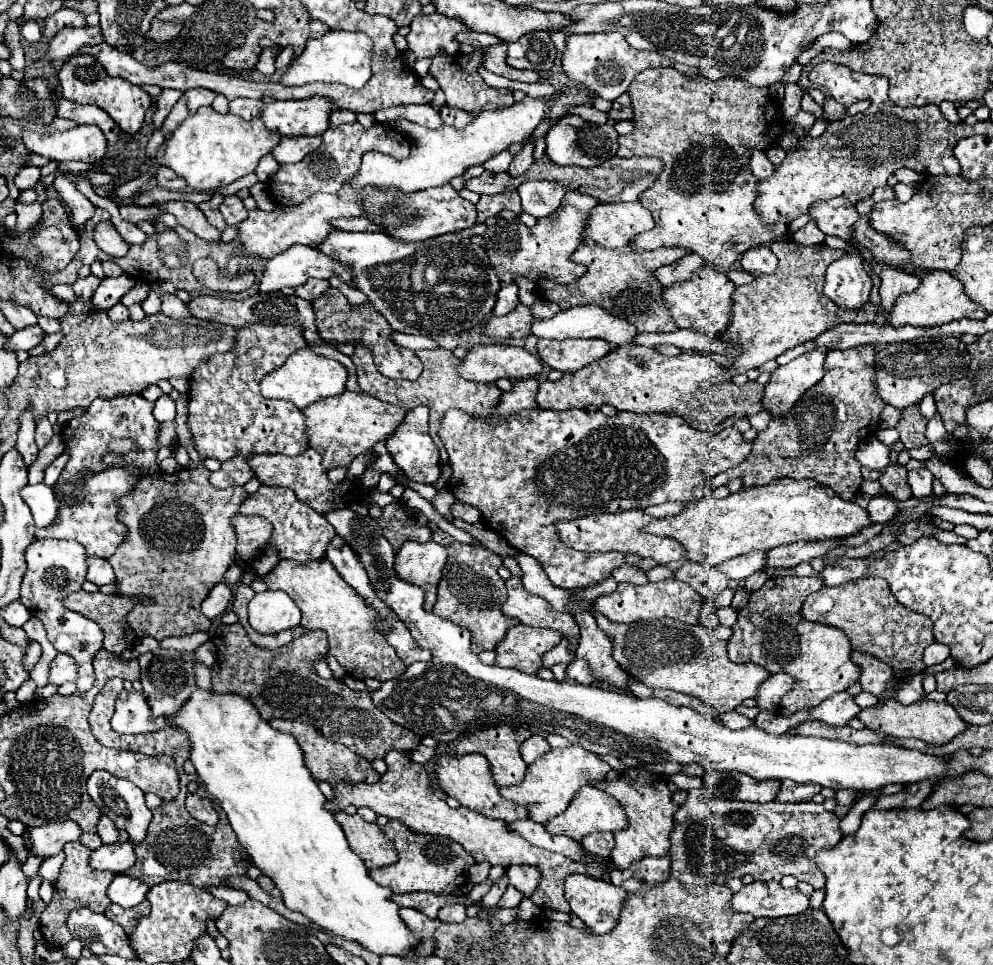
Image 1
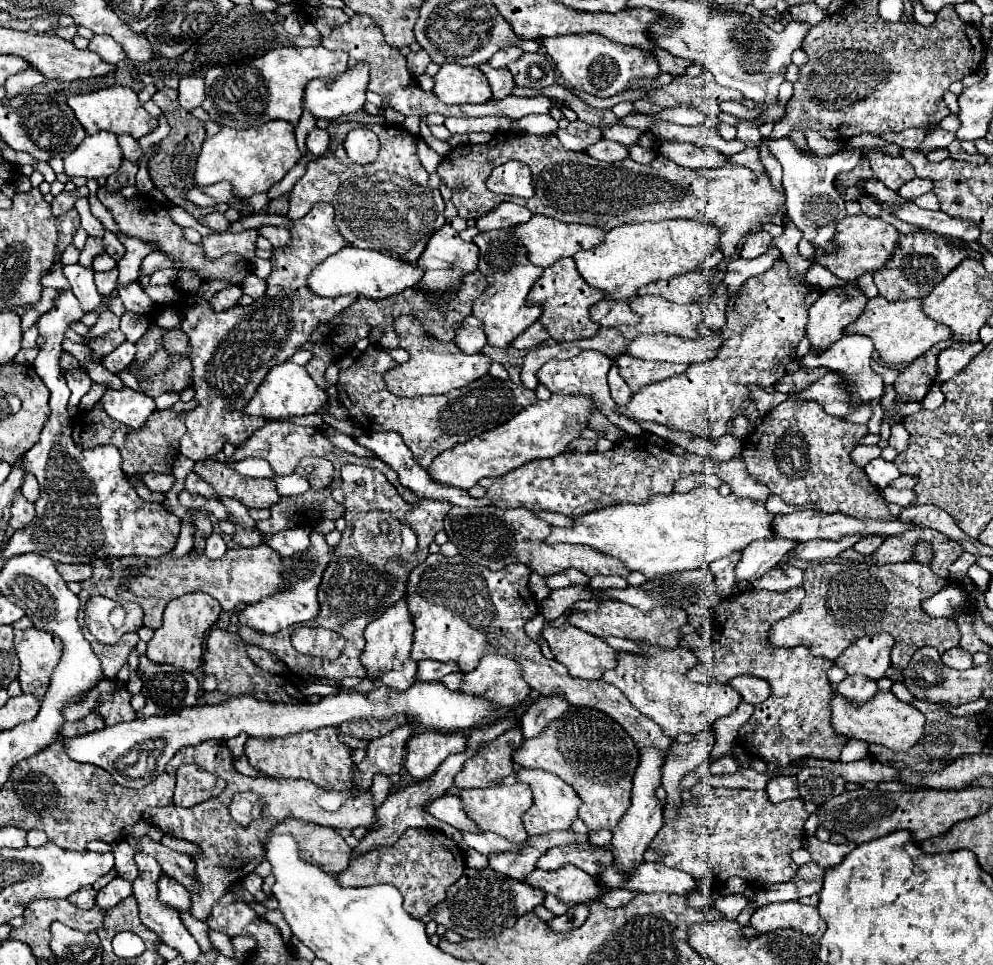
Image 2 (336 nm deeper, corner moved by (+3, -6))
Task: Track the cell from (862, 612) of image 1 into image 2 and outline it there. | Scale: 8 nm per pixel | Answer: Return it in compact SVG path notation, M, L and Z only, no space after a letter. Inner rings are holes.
M839 561L815 563L803 571L805 599L797 611L779 619L769 631L773 647L805 645L815 657L835 661L851 641L865 635L889 633L895 639L891 653L893 667L905 669L913 653L921 647L935 647L945 653L959 647L959 629L951 619L929 617L923 609L923 599L943 589L947 579L939 579L927 565L895 563L877 565L871 561Z

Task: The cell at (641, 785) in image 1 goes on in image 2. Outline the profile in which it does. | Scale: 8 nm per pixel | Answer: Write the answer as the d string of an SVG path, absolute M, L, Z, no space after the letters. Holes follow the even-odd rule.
M569 707L559 721L551 721L539 737L523 741L513 753L521 767L543 769L561 777L581 797L579 817L589 829L613 829L631 805L633 775L639 765L639 749L625 729L603 711L587 707Z

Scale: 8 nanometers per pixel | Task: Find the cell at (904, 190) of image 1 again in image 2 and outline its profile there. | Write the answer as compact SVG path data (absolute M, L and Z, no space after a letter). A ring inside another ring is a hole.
M932 191L919 197L912 198L911 201L923 209L933 211L939 210L938 198Z

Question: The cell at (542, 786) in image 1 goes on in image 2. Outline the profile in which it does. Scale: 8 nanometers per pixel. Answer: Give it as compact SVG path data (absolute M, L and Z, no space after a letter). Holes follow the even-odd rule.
M515 783L511 787L495 785L485 789L463 789L459 793L459 799L463 801L463 811L471 821L475 821L475 825L479 825L479 829L497 833L511 843L523 843L529 837L521 823L521 815L533 805L533 795L525 783Z

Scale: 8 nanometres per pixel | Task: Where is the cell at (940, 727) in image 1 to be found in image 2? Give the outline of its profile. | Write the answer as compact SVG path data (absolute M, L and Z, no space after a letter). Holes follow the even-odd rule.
M877 691L875 697L863 705L851 705L845 697L839 697L839 693L833 693L831 701L831 727L837 735L843 735L847 739L859 739L865 743L877 743L883 747L889 747L893 751L907 751L911 749L919 737L923 735L925 717L919 713L913 705L899 701L893 693Z

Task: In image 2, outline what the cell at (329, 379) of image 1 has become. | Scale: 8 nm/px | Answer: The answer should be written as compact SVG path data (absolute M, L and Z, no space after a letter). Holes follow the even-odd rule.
M281 363L267 373L263 385L255 391L255 397L243 407L243 413L265 417L265 419L299 417L299 415L317 413L325 405L325 401L327 401L327 393L313 383L305 367L299 367L295 363Z

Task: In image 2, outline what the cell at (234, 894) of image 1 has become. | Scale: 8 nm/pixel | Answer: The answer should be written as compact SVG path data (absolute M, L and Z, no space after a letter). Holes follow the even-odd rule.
M123 839L113 843L113 855L115 855L115 869L119 873L119 877L127 881L135 881L139 875L137 865L135 865L135 851L125 845Z

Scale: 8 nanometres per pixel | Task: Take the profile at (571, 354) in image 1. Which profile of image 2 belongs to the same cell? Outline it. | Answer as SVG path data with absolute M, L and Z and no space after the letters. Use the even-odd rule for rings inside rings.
M581 351L577 357L567 359L567 361L549 361L547 365L543 365L537 371L537 379L541 385L545 385L551 393L559 393L559 395L585 395L591 397L595 401L595 405L603 411L603 415L611 421L615 426L625 431L629 436L642 438L645 431L634 421L623 417L617 413L617 405L611 395L609 395L609 383L607 383L607 373L611 369L613 361L599 353L599 351Z

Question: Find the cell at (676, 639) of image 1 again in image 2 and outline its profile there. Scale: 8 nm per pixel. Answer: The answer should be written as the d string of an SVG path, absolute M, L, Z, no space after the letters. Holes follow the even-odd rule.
M639 643L645 649L643 657L631 653L619 653L617 667L603 673L603 681L615 685L643 715L653 719L667 737L677 737L679 733L701 733L711 727L719 717L733 713L741 701L739 693L729 685L717 683L693 683L687 681L687 669L697 663L693 651L675 647L675 649L657 649L647 643Z

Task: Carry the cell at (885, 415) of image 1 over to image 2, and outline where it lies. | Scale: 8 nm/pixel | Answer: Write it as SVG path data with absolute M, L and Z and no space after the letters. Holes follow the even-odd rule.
M861 405L853 413L847 413L843 419L851 423L867 423L871 417L871 405Z

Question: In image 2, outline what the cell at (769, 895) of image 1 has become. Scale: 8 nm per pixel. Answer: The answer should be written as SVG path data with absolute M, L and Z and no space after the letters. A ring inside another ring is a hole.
M799 901L771 903L767 907L761 907L751 915L751 925L759 929L759 933L775 929L795 929L805 935L823 935L827 927L817 907L809 907Z

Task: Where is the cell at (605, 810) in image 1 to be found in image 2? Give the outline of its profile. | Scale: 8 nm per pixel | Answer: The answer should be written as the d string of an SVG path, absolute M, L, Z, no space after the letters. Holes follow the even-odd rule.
M517 769L517 781L527 783L533 791L533 805L523 815L523 827L529 835L543 835L551 831L565 831L571 827L571 821L577 817L577 809L581 805L581 799L575 795L575 791L565 785L559 777L539 771L539 769Z

